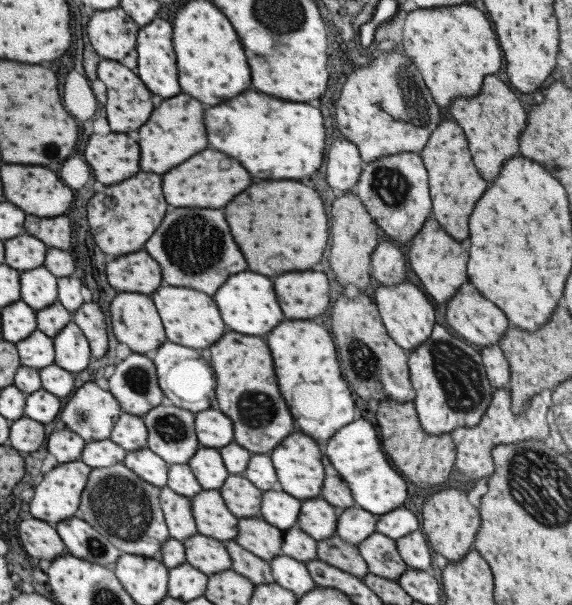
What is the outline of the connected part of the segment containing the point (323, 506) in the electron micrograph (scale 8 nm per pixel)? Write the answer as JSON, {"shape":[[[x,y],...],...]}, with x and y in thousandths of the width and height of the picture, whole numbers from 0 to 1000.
{"shape":[[[531,825],[516,869],[552,894],[575,889],[586,879],[586,840],[565,825]]]}

